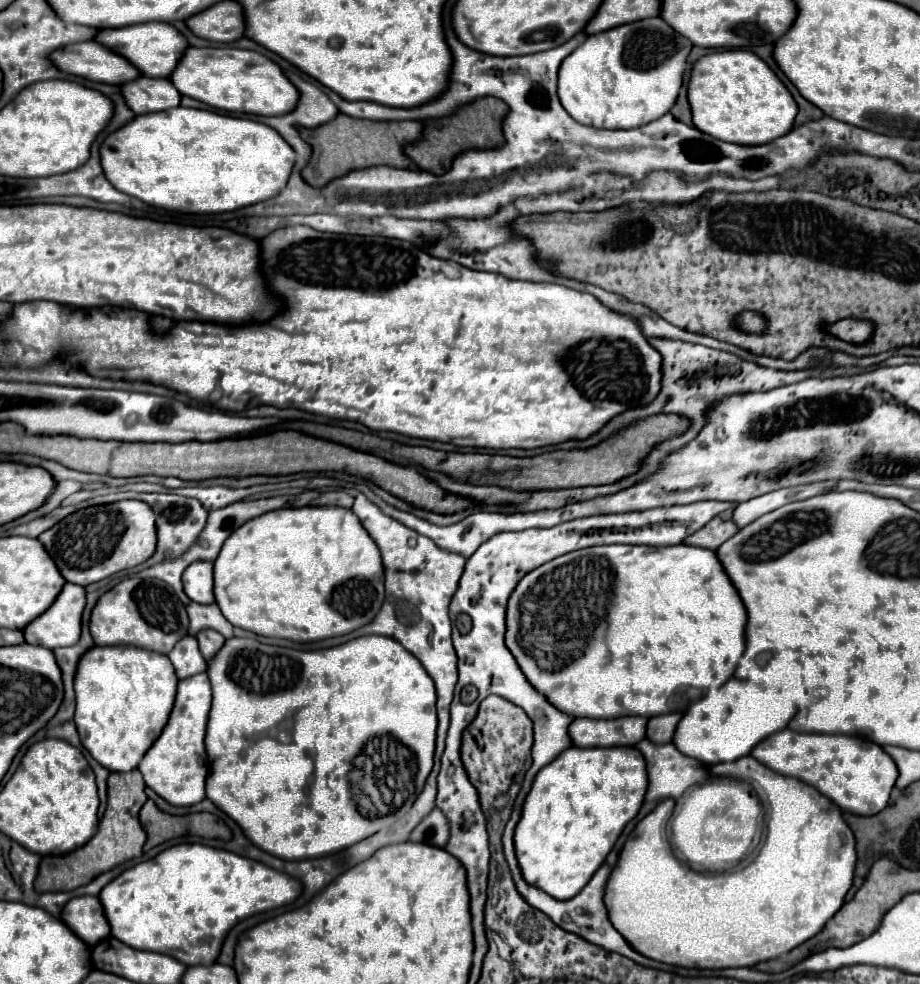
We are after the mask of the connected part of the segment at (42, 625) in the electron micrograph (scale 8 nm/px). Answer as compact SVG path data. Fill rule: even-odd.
M66 584L60 592L60 596L56 598L56 602L42 614L38 616L34 622L30 622L24 628L24 636L28 644L40 644L44 648L58 648L58 646L72 646L78 642L80 638L80 620L82 620L82 612L86 606L86 590L78 584Z

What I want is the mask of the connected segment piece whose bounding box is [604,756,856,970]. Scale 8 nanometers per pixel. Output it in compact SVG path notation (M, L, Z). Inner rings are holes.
M744 756L732 764L718 764L718 766L712 766L708 768L710 770L710 776L732 776L732 778L750 778L754 782L758 782L762 786L762 790L766 792L768 796L768 802L770 802L770 818L768 818L768 834L766 834L766 842L760 850L760 854L756 856L756 860L752 862L752 866L746 866L744 870L740 872L734 872L734 874L718 874L718 876L704 876L700 872L694 872L690 870L686 864L678 862L664 838L664 824L666 820L670 818L672 814L672 808L674 808L674 798L664 798L648 816L644 816L636 826L634 830L630 832L630 836L626 838L624 842L624 848L618 856L618 862L614 864L610 876L608 876L608 882L606 882L606 888L604 888L604 906L608 910L608 918L612 922L612 926L622 934L622 938L636 950L640 952L642 956L646 958L652 958L652 960L658 960L658 962L664 962L664 964L670 964L670 966L682 966L682 968L746 968L746 966L754 966L758 962L764 962L764 960L770 960L770 958L778 958L780 954L784 952L790 952L792 948L800 946L802 942L810 940L812 936L816 936L824 924L840 910L840 906L844 904L844 896L846 892L850 890L852 886L852 876L854 876L854 866L856 866L856 840L854 840L854 834L852 830L848 828L848 824L842 820L842 812L836 808L836 804L832 804L826 796L822 796L816 788L812 788L810 784L804 784L802 780L796 780L796 778L790 778L790 776L782 776L770 768L766 768L764 764L760 764L756 758L752 756Z

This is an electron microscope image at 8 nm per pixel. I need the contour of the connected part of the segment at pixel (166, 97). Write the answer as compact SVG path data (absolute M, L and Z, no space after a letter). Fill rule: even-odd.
M138 76L136 80L124 82L120 86L120 92L134 114L160 112L180 106L180 92L166 78Z

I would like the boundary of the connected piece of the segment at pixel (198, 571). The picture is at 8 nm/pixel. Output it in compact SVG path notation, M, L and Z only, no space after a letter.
M196 562L186 568L182 582L184 582L184 592L192 602L198 602L198 604L214 602L212 572L214 572L212 562Z

